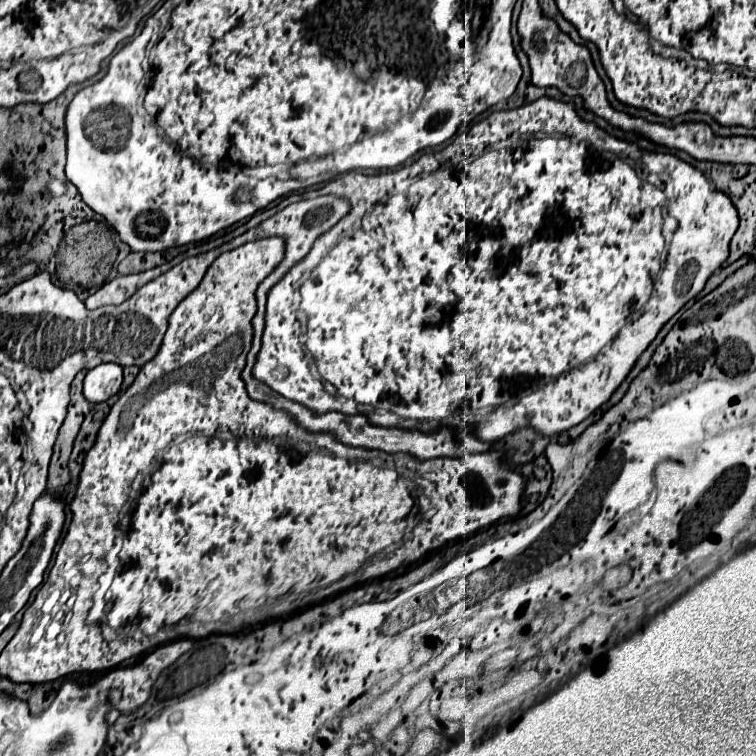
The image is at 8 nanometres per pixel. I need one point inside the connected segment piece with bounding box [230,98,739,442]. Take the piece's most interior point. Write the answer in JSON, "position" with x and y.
{"position":[418,312]}

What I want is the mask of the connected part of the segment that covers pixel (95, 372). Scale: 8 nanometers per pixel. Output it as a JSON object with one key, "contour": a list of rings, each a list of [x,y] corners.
{"contour":[[[99,364],[89,370],[83,380],[83,396],[91,404],[105,402],[119,392],[123,382],[123,368],[119,364]]]}

